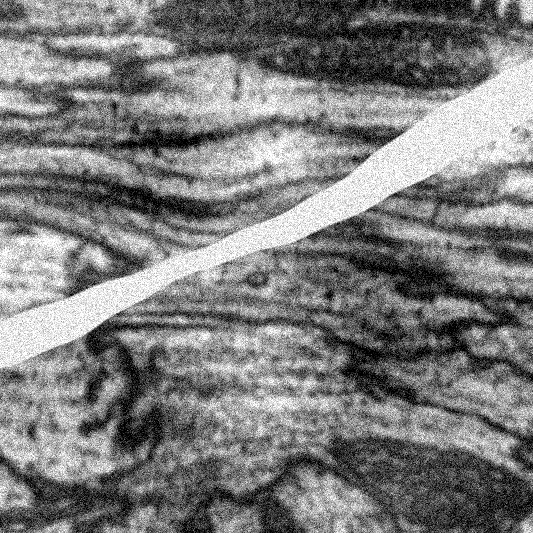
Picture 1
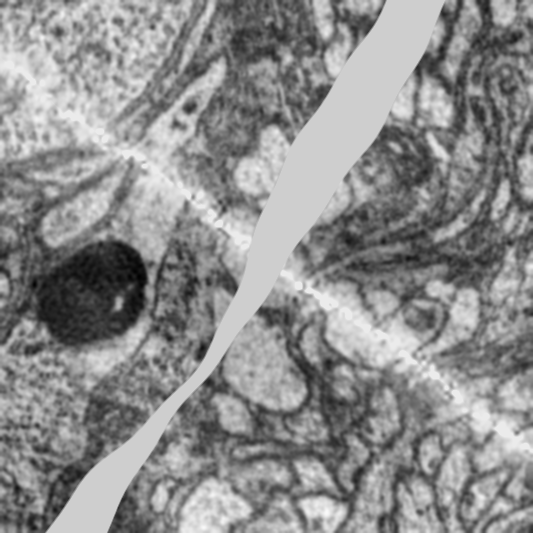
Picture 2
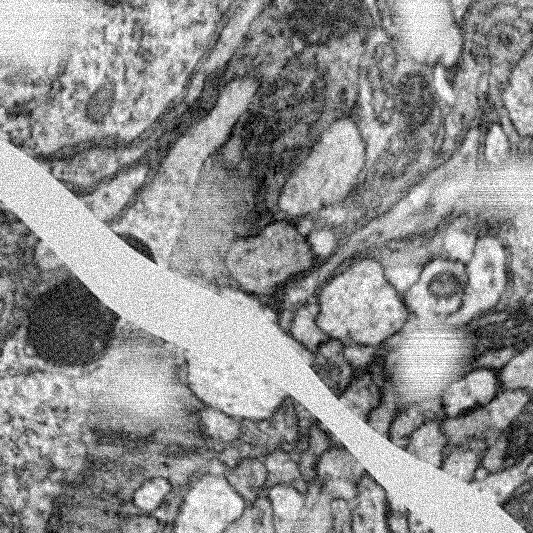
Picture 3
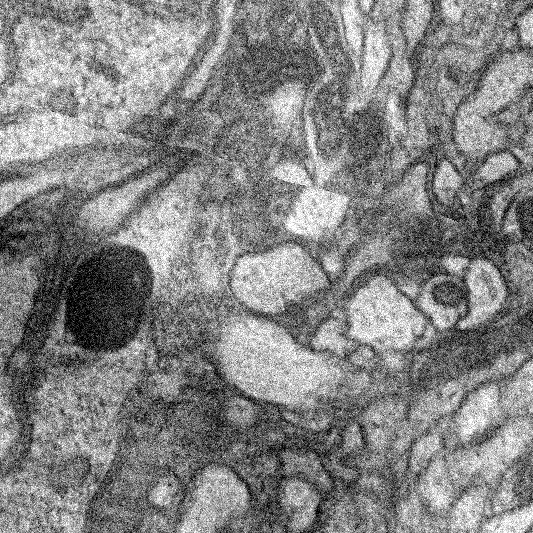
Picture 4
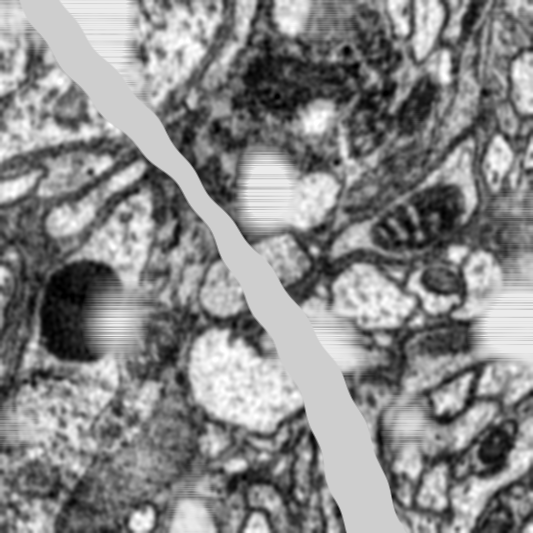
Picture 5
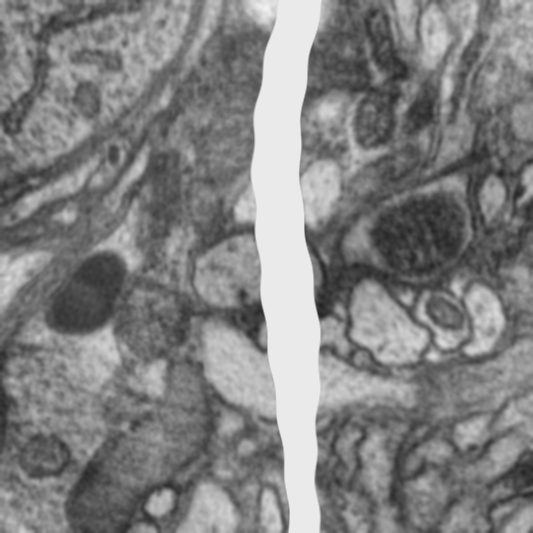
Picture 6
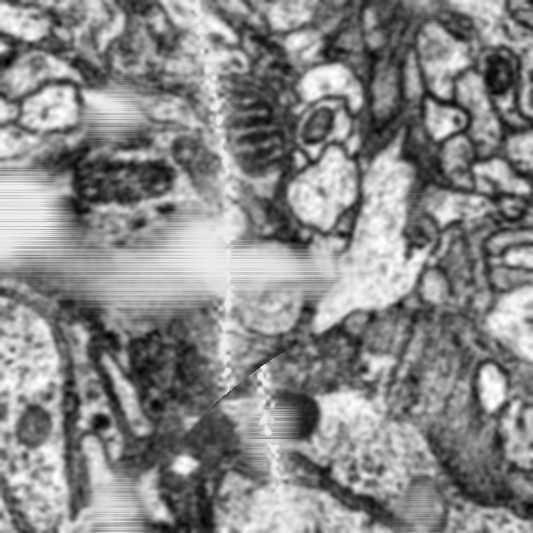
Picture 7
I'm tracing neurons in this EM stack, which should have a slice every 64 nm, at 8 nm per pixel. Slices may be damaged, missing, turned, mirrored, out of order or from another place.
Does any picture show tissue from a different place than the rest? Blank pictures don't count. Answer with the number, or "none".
1

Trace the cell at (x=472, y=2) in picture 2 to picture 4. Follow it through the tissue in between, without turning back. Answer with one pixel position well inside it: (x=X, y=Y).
(x=414, y=18)

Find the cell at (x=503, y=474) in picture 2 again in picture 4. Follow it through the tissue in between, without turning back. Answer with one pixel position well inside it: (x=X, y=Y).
(x=465, y=517)

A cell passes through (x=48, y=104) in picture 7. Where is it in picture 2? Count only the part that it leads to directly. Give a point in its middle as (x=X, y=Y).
(x=335, y=58)

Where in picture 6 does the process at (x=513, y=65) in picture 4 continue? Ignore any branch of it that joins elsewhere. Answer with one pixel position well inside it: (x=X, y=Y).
(x=531, y=122)

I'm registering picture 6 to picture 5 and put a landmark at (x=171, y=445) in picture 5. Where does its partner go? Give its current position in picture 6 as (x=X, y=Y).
(x=186, y=426)

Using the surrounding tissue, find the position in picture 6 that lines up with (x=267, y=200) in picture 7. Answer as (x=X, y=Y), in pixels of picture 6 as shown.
(x=349, y=256)

